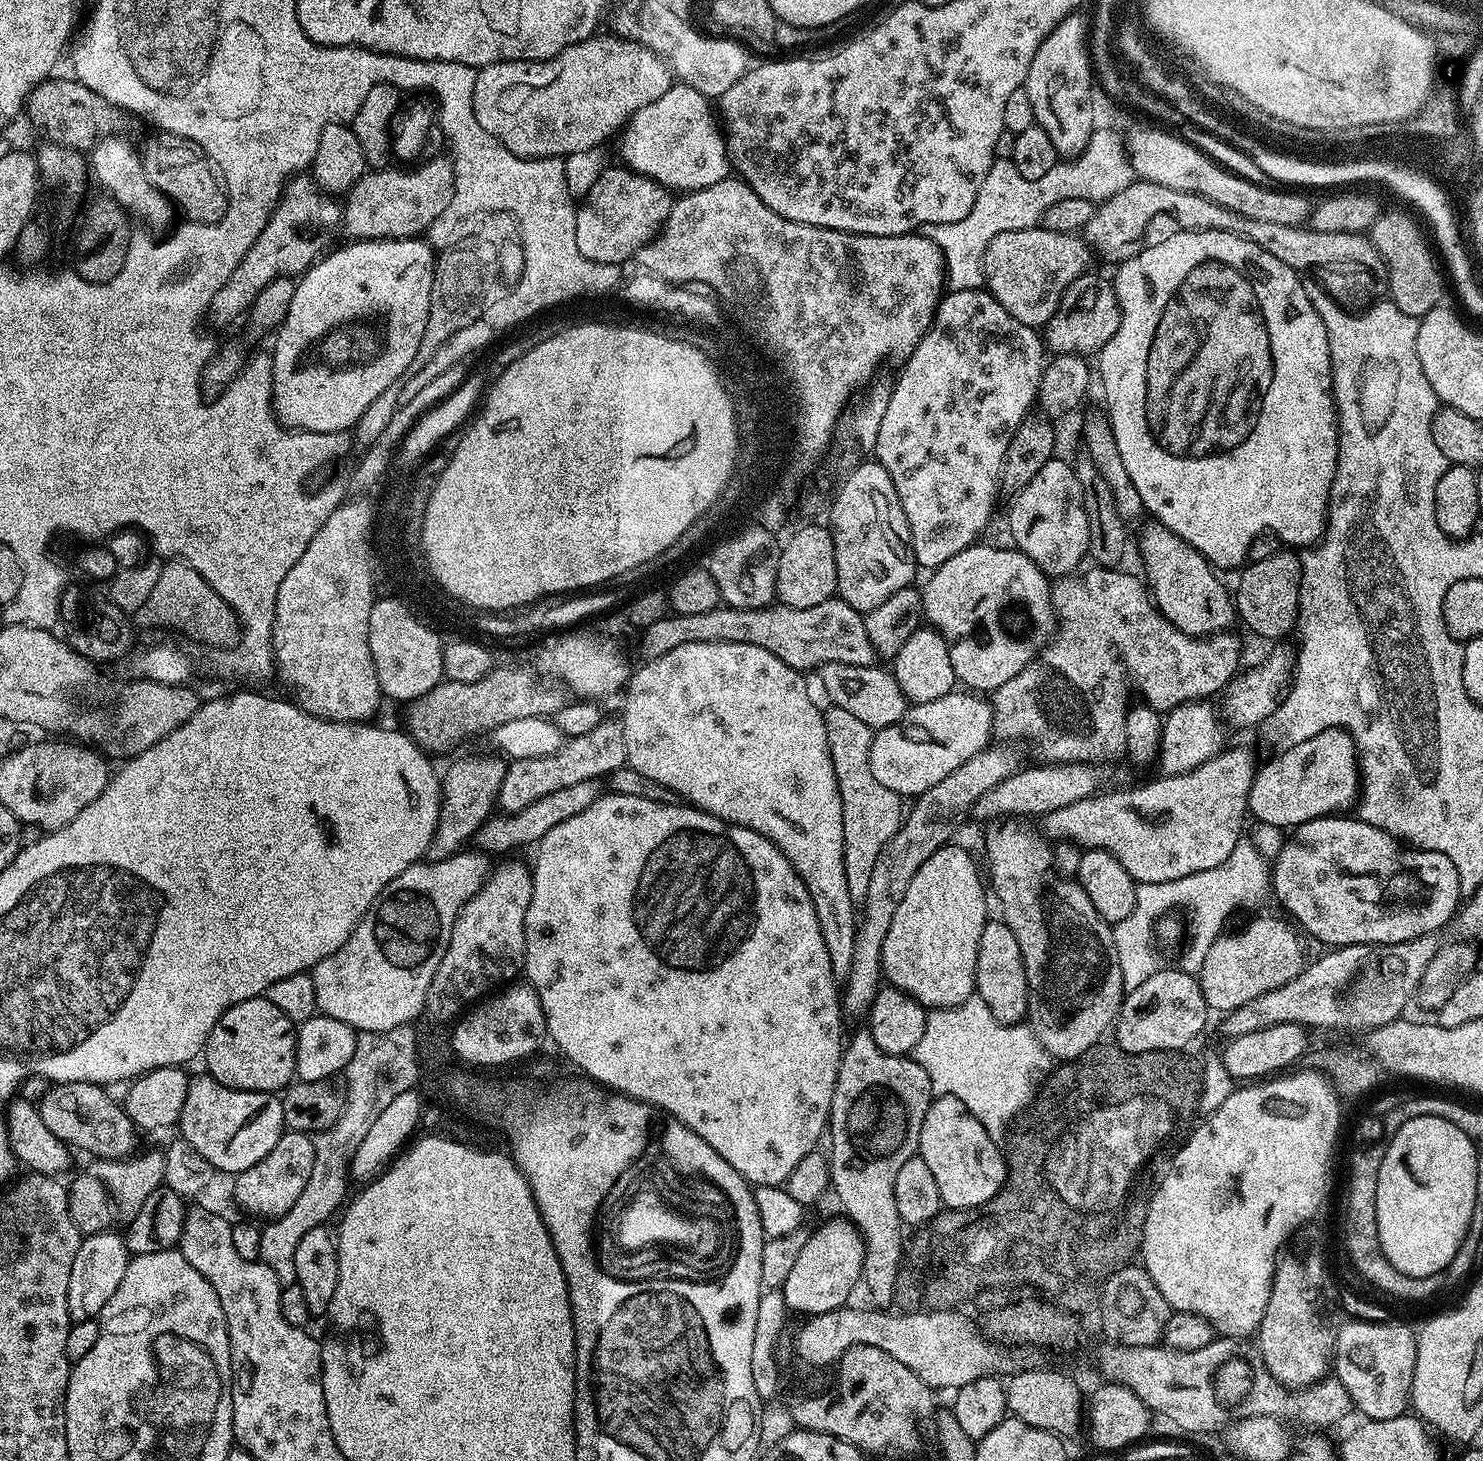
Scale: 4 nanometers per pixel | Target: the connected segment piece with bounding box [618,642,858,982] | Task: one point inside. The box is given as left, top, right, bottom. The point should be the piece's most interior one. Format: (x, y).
(731, 729)

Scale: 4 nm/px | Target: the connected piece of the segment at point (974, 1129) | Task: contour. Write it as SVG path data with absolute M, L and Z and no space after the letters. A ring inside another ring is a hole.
M936 1096L932 1104L926 1110L926 1118L922 1122L922 1134L920 1135L920 1151L918 1155L926 1162L926 1167L934 1174L934 1182L938 1182L938 1194L940 1195L941 1205L945 1209L954 1208L977 1208L994 1194L998 1194L1000 1187L1004 1185L1004 1179L1008 1177L1008 1162L1005 1153L1000 1148L997 1141L982 1126L970 1110L958 1098L953 1096Z

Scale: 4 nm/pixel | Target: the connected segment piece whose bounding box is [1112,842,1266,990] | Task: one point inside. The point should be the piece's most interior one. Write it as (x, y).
(1208, 897)

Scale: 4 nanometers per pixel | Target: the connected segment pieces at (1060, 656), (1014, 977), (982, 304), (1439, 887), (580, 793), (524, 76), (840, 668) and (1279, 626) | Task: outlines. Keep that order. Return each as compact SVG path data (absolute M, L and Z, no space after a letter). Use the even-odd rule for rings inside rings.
M1092 566L1089 572L1081 571L1057 579L1052 584L1052 605L1056 619L1072 636L1057 634L1029 664L1010 682L998 686L991 693L992 731L1004 742L1033 740L1041 761L1050 764L1103 765L1103 760L1125 755L1128 676L1132 675L1143 703L1155 712L1167 714L1179 704L1193 700L1207 701L1208 696L1223 693L1229 681L1236 676L1240 664L1240 640L1235 631L1216 632L1213 636L1191 636L1178 630L1160 613L1150 589L1139 575L1120 572L1119 567Z
M989 919L982 930L982 942L978 942L975 995L990 1006L990 1014L994 1014L999 1024L1019 1024L1028 1015L1028 983L1022 950L1018 950L1018 938L1014 938L1003 919Z
M978 288L949 291L937 306L936 316L932 319L932 324L926 330L926 334L918 342L916 349L903 361L904 369L901 370L900 377L892 384L890 402L886 402L886 415L882 418L882 426L878 426L874 456L886 470L886 474L890 474L890 482L894 482L898 502L906 514L907 539L910 541L912 558L921 569L934 570L942 566L942 562L950 562L954 554L966 550L983 537L980 535L983 534L984 527L991 522L992 511L996 508L996 491L999 493L1002 488L1000 475L1006 458L1006 450L1010 446L1010 438L1014 438L1018 426L1030 415L1037 403L1045 363L1046 345L1041 333L1035 328L1018 322L1014 314L1006 314L1006 310L992 297L991 292Z
M1340 814L1331 816L1320 816L1318 819L1311 819L1310 822L1302 823L1289 835L1291 836L1281 848L1275 862L1274 870L1270 872L1270 884L1274 886L1274 894L1283 908L1293 916L1292 919L1302 930L1303 928L1318 941L1328 944L1330 948L1344 947L1346 945L1378 944L1386 945L1394 942L1412 941L1414 938L1429 936L1437 933L1447 921L1448 923L1455 917L1462 900L1460 883L1458 882L1458 870L1454 867L1454 862L1450 861L1444 854L1437 851L1426 851L1415 849L1403 844L1392 836L1384 828L1370 826L1365 820L1353 816L1346 818Z
M587 780L577 782L574 786L566 786L566 790L554 790L554 794L546 794L546 798L540 798L538 802L530 802L526 810L493 814L477 830L474 837L475 847L485 854L493 854L492 852L512 852L515 848L526 847L527 844L535 846L540 843L543 836L550 834L550 830L554 830L554 826L558 826L558 822L566 822L566 818L574 818L574 814L582 814L582 810L586 810L601 795L601 781Z
M597 34L588 40L578 42L566 50L562 50L552 60L503 60L497 64L488 64L479 69L476 73L474 82L474 112L478 122L482 122L482 130L486 130L492 136L496 136L515 156L524 156L528 160L541 160L547 156L563 158L574 154L578 150L590 150L591 148L601 147L605 142L617 135L624 125L631 120L632 116L642 110L642 106L650 106L650 102L658 102L666 90L670 90L674 83L674 72L668 61L662 59L657 52L650 50L644 44L636 44L632 40L621 40L615 34Z
M830 662L822 664L818 669L820 684L829 696L831 703L837 708L847 710L866 722L874 730L896 724L908 711L910 704L905 700L895 676L887 667L881 666L850 666L846 662Z
M1292 550L1280 551L1284 552L1264 556L1261 560L1253 559L1239 573L1240 585L1234 588L1234 603L1239 623L1244 623L1254 635L1265 636L1268 640L1276 640L1279 636L1286 635L1291 628L1293 631L1300 615L1300 556Z

